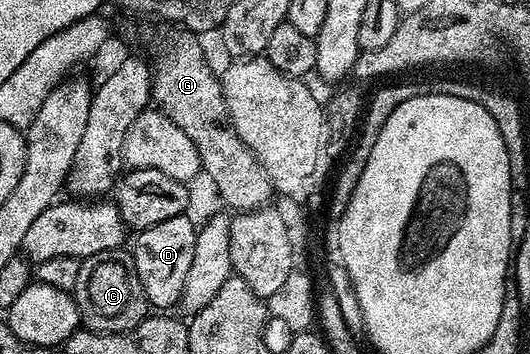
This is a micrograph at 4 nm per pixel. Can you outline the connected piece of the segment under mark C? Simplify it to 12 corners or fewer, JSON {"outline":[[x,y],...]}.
{"outline":[[125,248],[82,258],[81,326],[127,332],[151,314]]}

